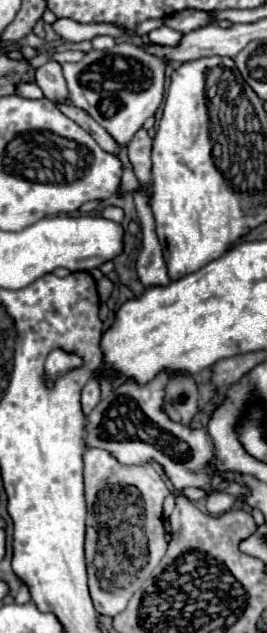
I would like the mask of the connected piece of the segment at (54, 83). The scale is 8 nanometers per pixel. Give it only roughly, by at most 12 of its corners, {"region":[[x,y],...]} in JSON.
{"region":[[57,61],[37,69],[37,85],[53,103],[69,97]]}

